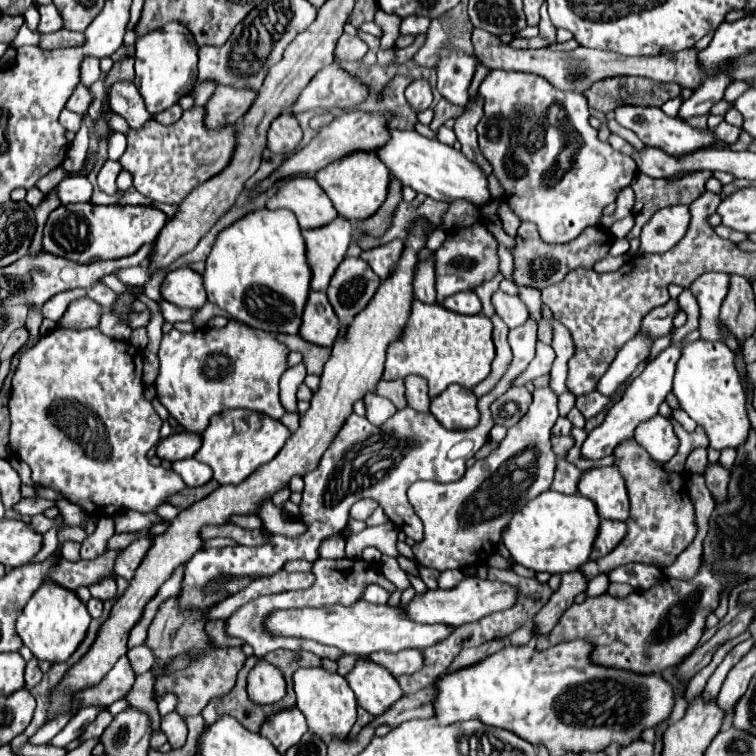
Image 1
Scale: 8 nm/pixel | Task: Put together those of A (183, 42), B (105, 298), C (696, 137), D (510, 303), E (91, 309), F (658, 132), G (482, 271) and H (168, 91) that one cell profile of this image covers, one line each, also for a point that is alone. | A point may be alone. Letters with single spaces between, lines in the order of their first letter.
A H
B
C F
D
E
G

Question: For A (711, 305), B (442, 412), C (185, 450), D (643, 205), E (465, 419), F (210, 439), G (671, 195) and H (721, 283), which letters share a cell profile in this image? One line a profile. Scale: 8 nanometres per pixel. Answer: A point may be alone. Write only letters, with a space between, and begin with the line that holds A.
A H
B E
C
D G
F

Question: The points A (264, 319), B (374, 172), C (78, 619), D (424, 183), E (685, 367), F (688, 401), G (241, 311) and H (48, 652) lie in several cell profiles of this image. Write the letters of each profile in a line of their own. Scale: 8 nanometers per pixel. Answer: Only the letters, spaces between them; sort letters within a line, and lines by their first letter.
A G
B
C H
D
E F

